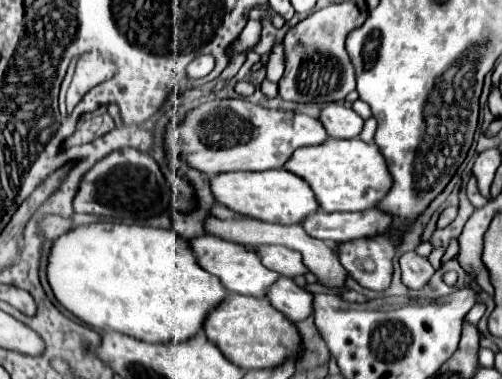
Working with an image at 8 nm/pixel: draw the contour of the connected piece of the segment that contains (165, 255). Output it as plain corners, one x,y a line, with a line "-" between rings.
93,223
61,235
53,243
47,277
57,301
83,323
97,331
117,331
147,343
181,343
195,337
211,309
229,295
221,281
199,265
189,239
179,237
173,229
121,223

